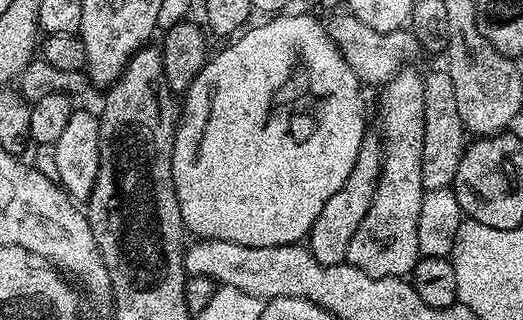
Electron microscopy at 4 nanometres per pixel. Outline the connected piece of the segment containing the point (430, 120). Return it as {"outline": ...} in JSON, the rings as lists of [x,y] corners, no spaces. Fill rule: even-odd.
{"outline":[[[448,70],[433,71],[424,76],[423,89],[423,157],[421,158],[421,185],[426,191],[452,188],[459,161],[467,146],[467,132],[455,105],[455,85],[451,85]]]}

